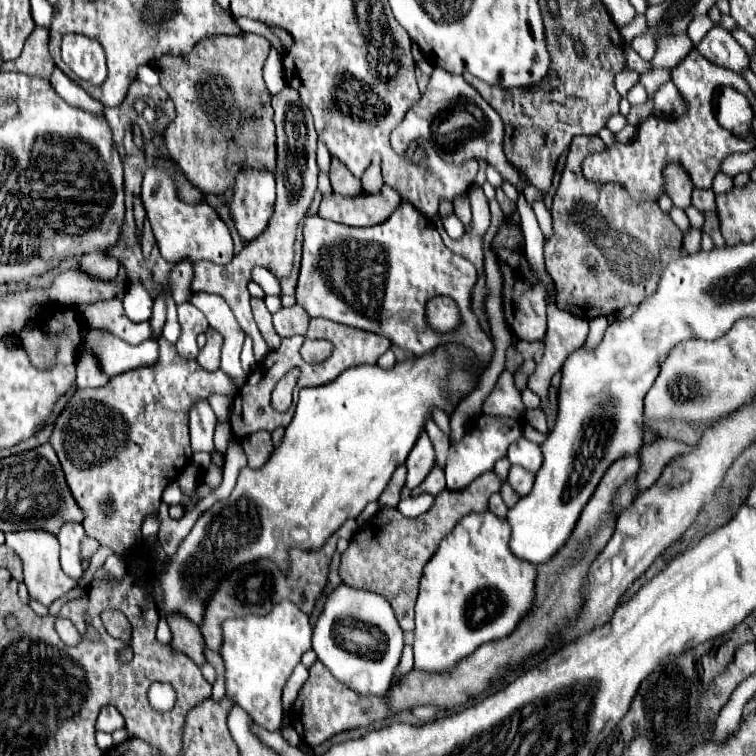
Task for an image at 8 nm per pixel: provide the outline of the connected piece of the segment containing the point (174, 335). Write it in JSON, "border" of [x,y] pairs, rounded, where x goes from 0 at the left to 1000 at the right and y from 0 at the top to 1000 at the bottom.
{"border":[[[222,378],[216,381],[214,386],[224,386],[221,389],[220,399],[221,399],[221,415],[220,415],[220,426],[216,433],[214,444],[226,455],[233,455],[239,434],[235,426],[234,419],[234,405],[229,397],[228,389]]]}

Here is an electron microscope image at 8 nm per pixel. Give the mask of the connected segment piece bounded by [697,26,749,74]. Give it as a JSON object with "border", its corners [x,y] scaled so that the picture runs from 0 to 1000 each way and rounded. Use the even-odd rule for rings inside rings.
{"border":[[[946,34],[922,61],[922,66],[940,79],[943,85],[951,85],[954,90],[964,90],[972,98],[980,98],[991,90],[991,74],[983,61],[978,61],[970,48],[956,40],[954,34]]]}

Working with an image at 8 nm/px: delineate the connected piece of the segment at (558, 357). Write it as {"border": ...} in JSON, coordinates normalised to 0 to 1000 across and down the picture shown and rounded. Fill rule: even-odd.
{"border":[[[724,392],[724,421],[726,431],[721,442],[721,468],[697,503],[697,513],[713,521],[720,536],[726,532],[726,505],[731,495],[742,489],[747,474],[766,460],[779,442],[776,423],[769,423],[766,418],[761,421],[753,413],[739,413],[729,392]]]}

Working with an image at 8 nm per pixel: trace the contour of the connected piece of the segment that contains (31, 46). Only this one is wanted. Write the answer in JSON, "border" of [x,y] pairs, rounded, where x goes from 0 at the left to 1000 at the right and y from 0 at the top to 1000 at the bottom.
{"border":[[[49,34],[41,48],[33,56],[33,63],[22,79],[7,82],[4,93],[22,93],[22,95],[36,95],[41,101],[57,101],[65,103],[73,85],[62,63],[65,56],[65,40]]]}

